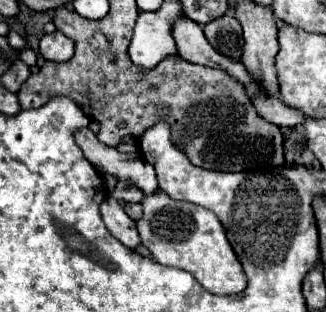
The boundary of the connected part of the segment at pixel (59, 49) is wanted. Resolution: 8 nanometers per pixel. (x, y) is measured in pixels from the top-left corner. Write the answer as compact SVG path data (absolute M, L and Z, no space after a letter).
M63 32L45 34L39 44L39 52L45 60L67 62L73 58L73 42Z

